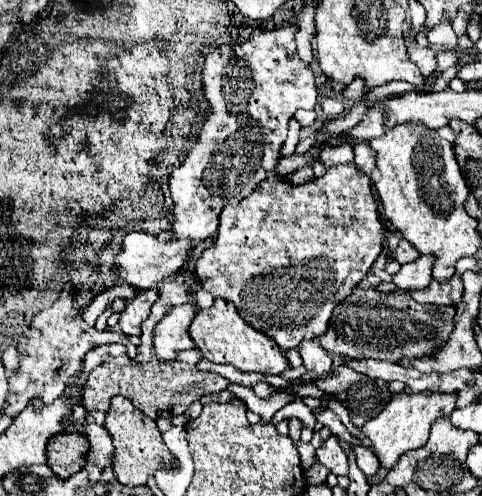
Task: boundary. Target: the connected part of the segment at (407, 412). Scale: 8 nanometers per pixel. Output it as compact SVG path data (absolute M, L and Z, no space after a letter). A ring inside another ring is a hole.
M394 395L380 415L364 423L362 433L370 441L370 449L378 457L380 467L390 471L402 453L422 447L428 441L430 427L438 419L438 415L450 415L454 407L454 395Z

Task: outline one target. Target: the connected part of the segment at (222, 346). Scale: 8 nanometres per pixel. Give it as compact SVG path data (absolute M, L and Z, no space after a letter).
M216 299L210 309L200 309L196 319L190 325L190 337L194 339L196 347L202 351L202 357L214 363L228 363L234 365L238 371L262 373L262 375L280 375L290 369L290 363L284 351L272 341L272 337L252 329L242 317L236 313L234 303L224 299Z

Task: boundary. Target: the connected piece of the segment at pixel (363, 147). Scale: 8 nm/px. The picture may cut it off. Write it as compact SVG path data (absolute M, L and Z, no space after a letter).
M358 143L354 147L354 155L356 155L354 157L356 167L364 167L366 173L372 173L374 171L376 163L374 163L374 157L372 157L372 147L368 143Z

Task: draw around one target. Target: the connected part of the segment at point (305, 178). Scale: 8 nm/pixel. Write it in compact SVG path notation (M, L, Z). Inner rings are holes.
M308 165L308 167L302 167L302 169L294 171L292 177L290 177L290 181L292 181L294 185L304 185L304 183L308 183L312 177L314 177L314 173L312 173L312 167Z

